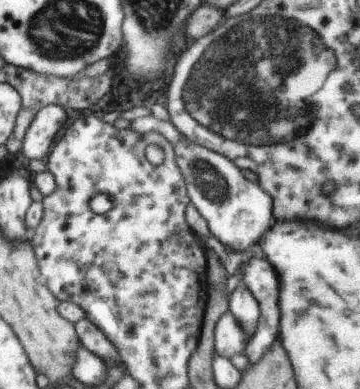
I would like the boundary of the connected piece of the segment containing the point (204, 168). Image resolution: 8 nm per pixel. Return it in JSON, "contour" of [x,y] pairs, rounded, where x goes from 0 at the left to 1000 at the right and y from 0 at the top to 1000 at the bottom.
{"contour":[[[506,350],[481,380],[489,416],[522,468],[525,504],[553,550],[569,560],[586,602],[625,632],[628,645],[669,648],[711,638],[764,568],[756,504],[719,470],[686,463],[669,432],[614,393],[531,370]]]}

